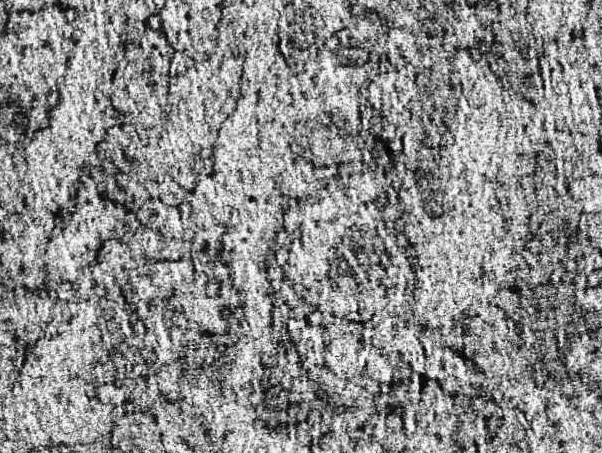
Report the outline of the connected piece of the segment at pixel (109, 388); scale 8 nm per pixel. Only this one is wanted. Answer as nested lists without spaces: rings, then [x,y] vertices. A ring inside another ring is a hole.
[[[105,383],[103,389],[99,389],[99,391],[95,393],[95,397],[97,397],[103,405],[123,405],[123,403],[127,403],[129,397],[131,397],[131,389],[127,389],[127,391],[125,391],[121,385]],[[127,391],[129,391],[129,395],[127,395]]]

